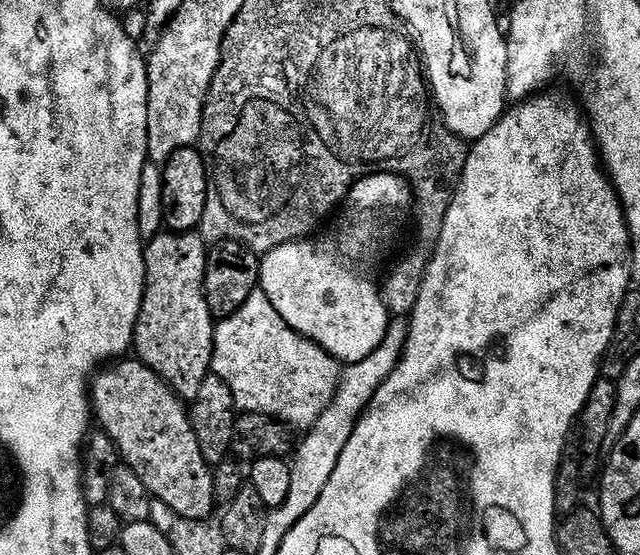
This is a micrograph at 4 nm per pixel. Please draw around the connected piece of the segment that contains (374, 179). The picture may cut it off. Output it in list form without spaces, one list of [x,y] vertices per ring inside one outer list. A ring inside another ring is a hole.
[[[376,171],[370,176],[362,177],[352,185],[352,189],[348,191],[347,207],[352,207],[352,225],[349,228],[340,228],[336,232],[336,236],[324,236],[321,240],[317,238],[305,238],[302,240],[291,241],[289,244],[278,246],[277,249],[270,250],[262,256],[260,264],[260,284],[259,291],[265,292],[270,298],[270,302],[274,306],[274,310],[278,310],[278,314],[282,314],[282,318],[289,324],[295,332],[302,334],[308,340],[313,340],[318,346],[322,346],[329,352],[330,355],[336,357],[337,360],[345,365],[357,364],[362,358],[366,358],[371,352],[377,351],[381,346],[380,343],[384,340],[384,335],[388,332],[388,320],[390,321],[390,313],[388,305],[384,303],[384,298],[378,284],[372,281],[372,276],[368,273],[367,264],[375,258],[380,252],[380,247],[395,234],[395,224],[405,215],[409,215],[410,209],[413,206],[413,192],[407,183],[399,175],[391,174],[383,171]],[[352,240],[368,240],[368,244],[364,244],[361,248],[352,248]]]

